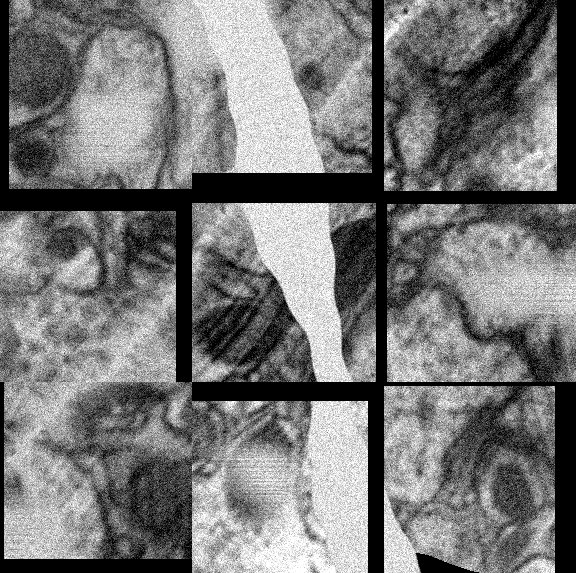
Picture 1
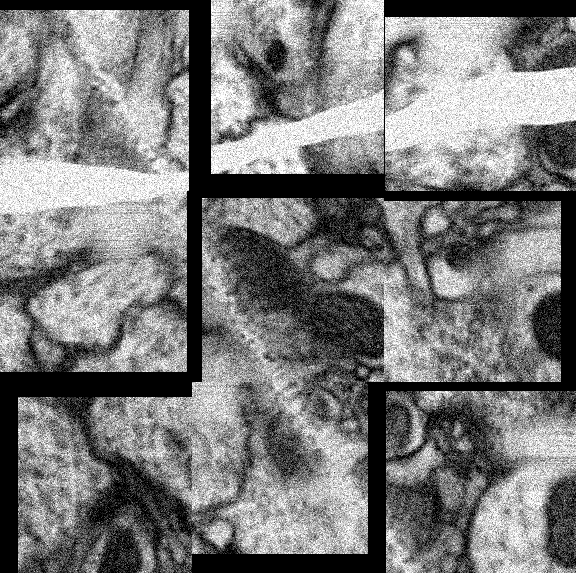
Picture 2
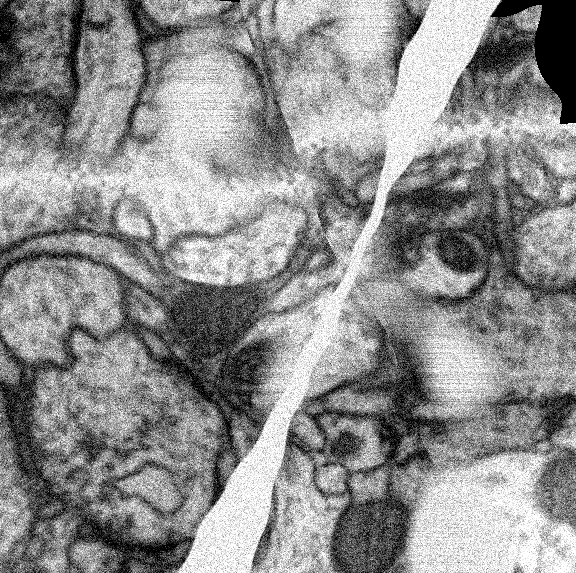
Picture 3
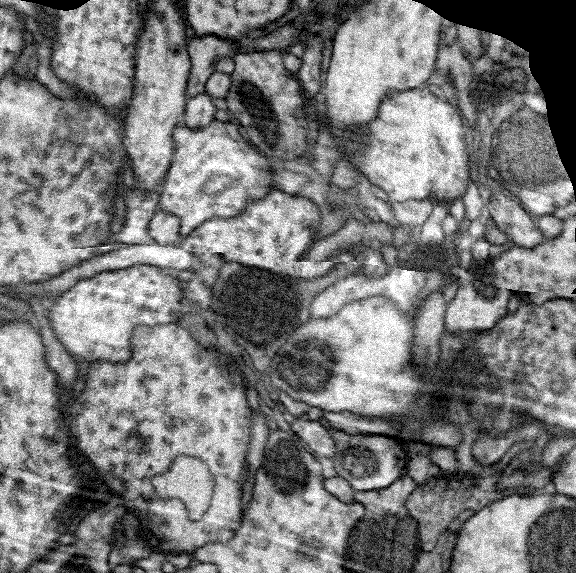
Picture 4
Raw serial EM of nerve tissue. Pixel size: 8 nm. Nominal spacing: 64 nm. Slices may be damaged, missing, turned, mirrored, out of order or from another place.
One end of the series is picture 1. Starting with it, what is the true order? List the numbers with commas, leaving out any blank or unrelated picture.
1, 2, 4, 3

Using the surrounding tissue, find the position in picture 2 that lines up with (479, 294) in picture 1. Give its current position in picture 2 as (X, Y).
(105, 319)

